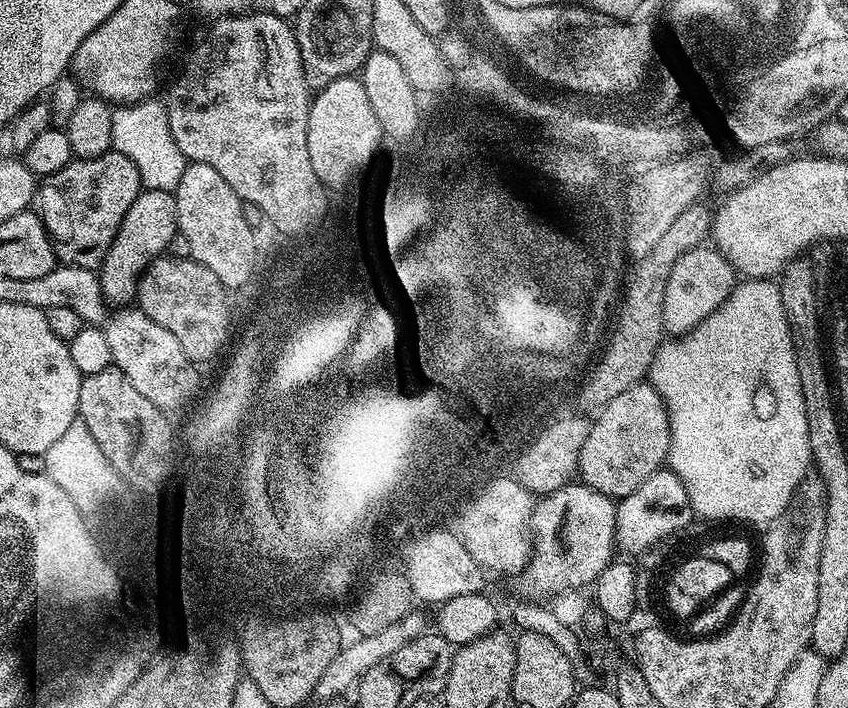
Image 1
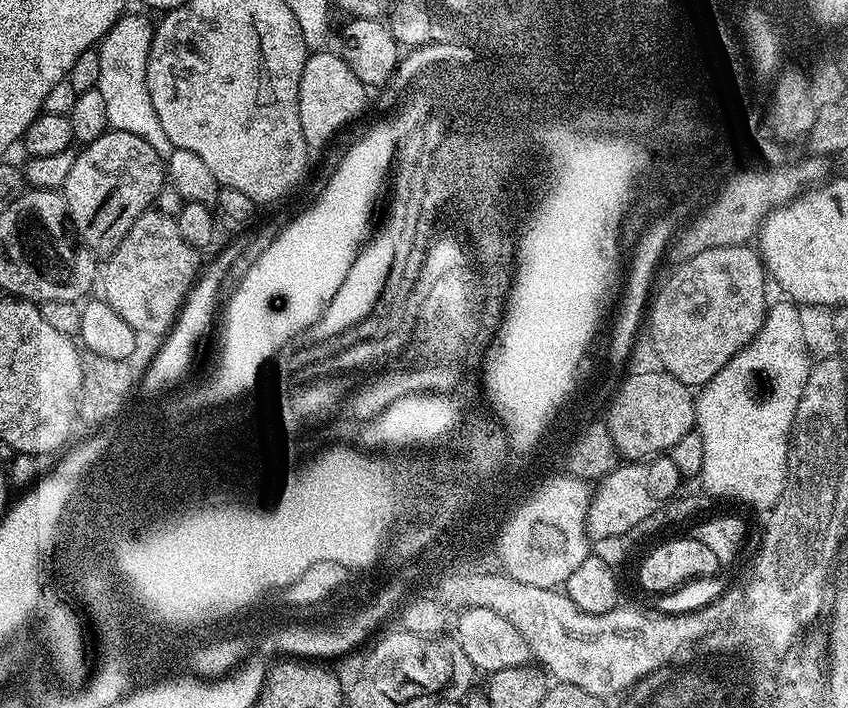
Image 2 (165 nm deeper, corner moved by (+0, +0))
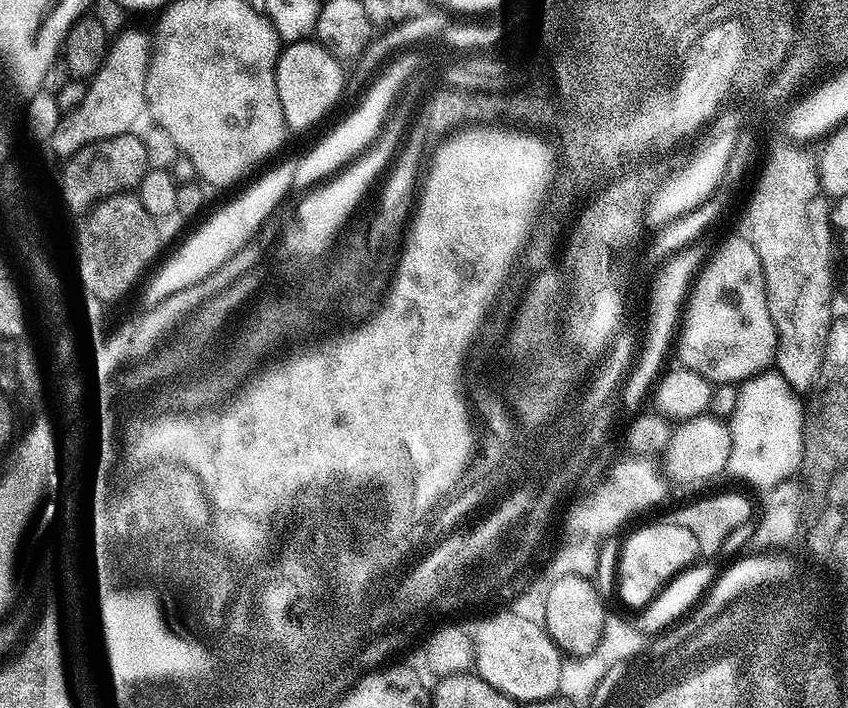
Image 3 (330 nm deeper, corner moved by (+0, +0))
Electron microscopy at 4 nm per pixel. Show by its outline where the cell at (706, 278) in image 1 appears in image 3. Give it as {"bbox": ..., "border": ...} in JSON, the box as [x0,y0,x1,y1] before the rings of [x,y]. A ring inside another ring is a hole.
{"bbox":[674,235,776,385],"border":[[[744,235],[732,236],[729,240],[722,241],[720,249],[707,257],[698,275],[700,277],[697,278],[696,285],[691,285],[688,293],[678,343],[674,348],[675,355],[680,355],[679,363],[702,374],[713,385],[739,385],[762,372],[769,371],[776,359],[776,327],[774,318],[770,318],[770,302],[762,262],[751,239]]]}

